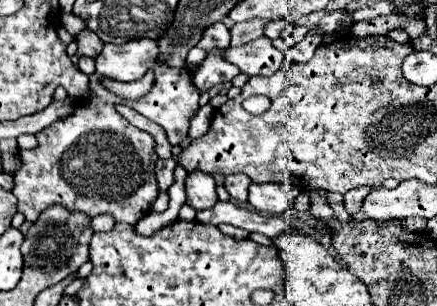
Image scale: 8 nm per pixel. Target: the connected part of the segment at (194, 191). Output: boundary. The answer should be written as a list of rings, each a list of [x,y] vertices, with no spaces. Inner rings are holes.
[[[193,171],[187,175],[185,193],[187,193],[187,203],[195,207],[197,211],[211,209],[211,205],[217,203],[215,179],[213,175],[203,173],[203,171]]]

